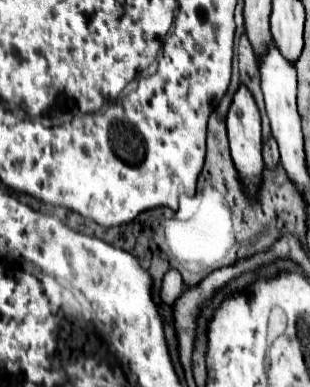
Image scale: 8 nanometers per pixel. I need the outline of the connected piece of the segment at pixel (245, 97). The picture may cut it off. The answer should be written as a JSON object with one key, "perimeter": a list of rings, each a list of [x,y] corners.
{"perimeter":[[[241,85],[237,93],[233,95],[233,103],[227,113],[227,131],[229,131],[229,145],[231,145],[231,155],[235,161],[235,167],[243,179],[243,183],[257,183],[257,175],[261,175],[263,159],[261,159],[261,113],[257,109],[257,103],[249,89]]]}

